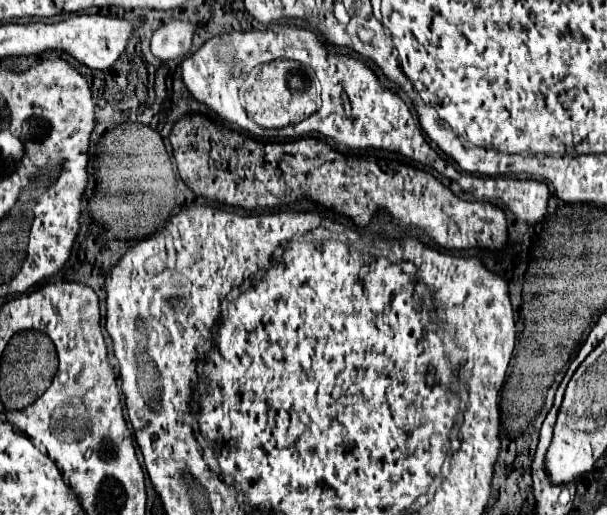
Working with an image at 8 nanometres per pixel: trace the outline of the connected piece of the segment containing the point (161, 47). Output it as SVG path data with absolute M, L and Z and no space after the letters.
M173 20L161 26L151 38L151 52L159 60L179 60L189 54L195 26L185 20Z

